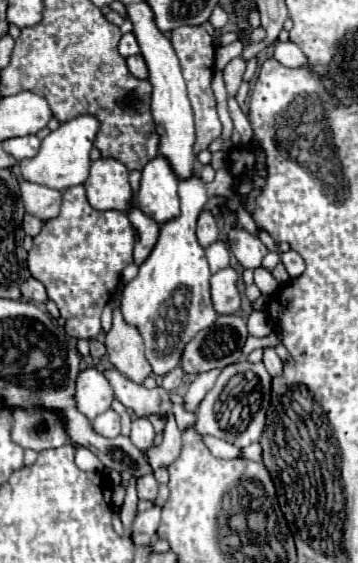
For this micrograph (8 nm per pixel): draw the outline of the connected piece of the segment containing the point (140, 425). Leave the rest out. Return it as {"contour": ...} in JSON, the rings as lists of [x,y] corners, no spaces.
{"contour":[[[136,418],[132,420],[132,432],[130,432],[130,438],[134,442],[136,448],[140,450],[148,450],[154,442],[154,428],[150,424],[148,418]]]}

